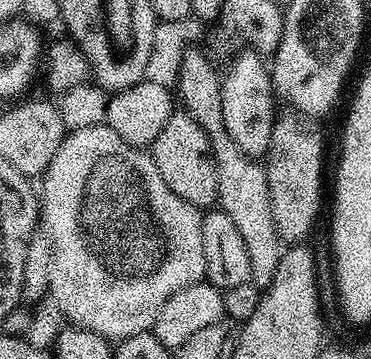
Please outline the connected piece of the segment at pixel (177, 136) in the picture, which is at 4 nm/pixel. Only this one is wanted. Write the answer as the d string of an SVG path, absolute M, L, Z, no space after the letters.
M176 111L170 119L166 119L166 127L158 131L158 139L150 146L150 156L152 162L158 167L158 175L186 203L196 206L197 209L204 211L209 207L215 206L218 201L218 175L216 174L216 160L212 157L212 144L206 135L206 131L197 121L186 111Z

